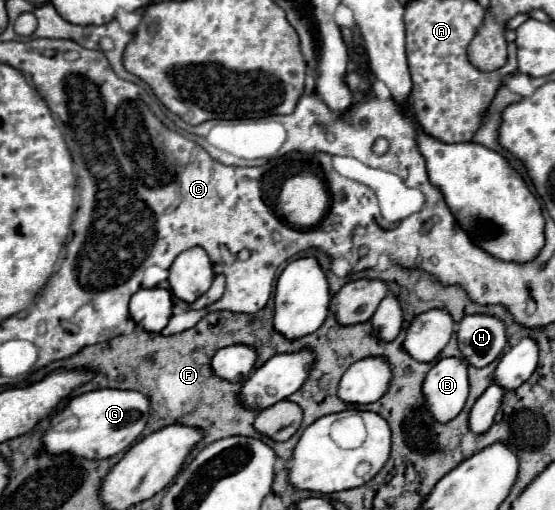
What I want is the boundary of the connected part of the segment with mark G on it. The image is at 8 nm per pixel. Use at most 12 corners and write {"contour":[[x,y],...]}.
{"contour":[[138,391],[72,397],[42,435],[48,455],[108,459],[148,421]]}

